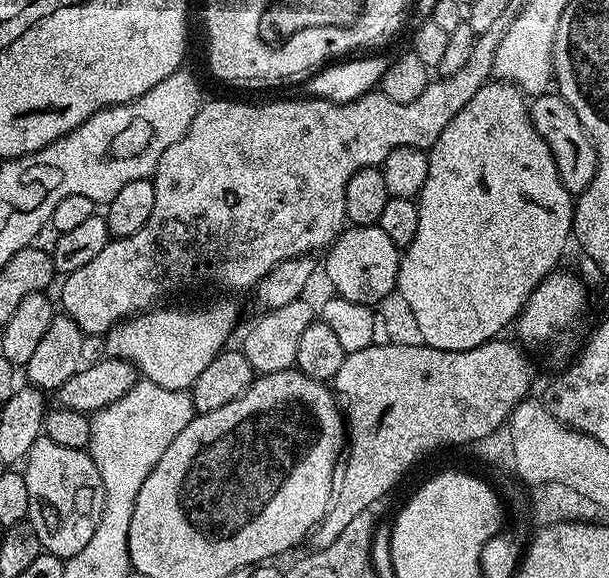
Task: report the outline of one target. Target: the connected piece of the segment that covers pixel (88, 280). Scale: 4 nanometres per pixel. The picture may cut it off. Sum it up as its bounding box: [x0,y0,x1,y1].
[60,35,498,335]

